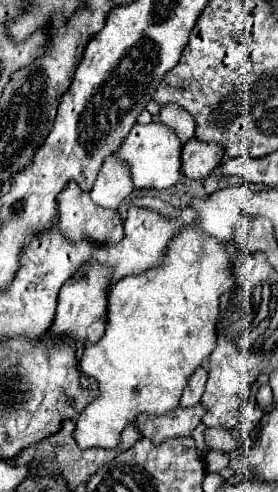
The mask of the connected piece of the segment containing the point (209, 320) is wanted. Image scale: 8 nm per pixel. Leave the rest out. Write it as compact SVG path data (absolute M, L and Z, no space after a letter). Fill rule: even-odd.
M191 221L171 237L159 267L143 271L141 275L123 277L111 287L105 333L99 343L87 343L81 355L81 371L85 377L93 377L99 387L99 395L83 407L73 433L81 449L113 449L119 443L121 431L133 423L139 413L163 415L179 405L181 393L191 373L215 349L219 297L233 287L233 263L235 261L227 251L227 245L203 233Z

